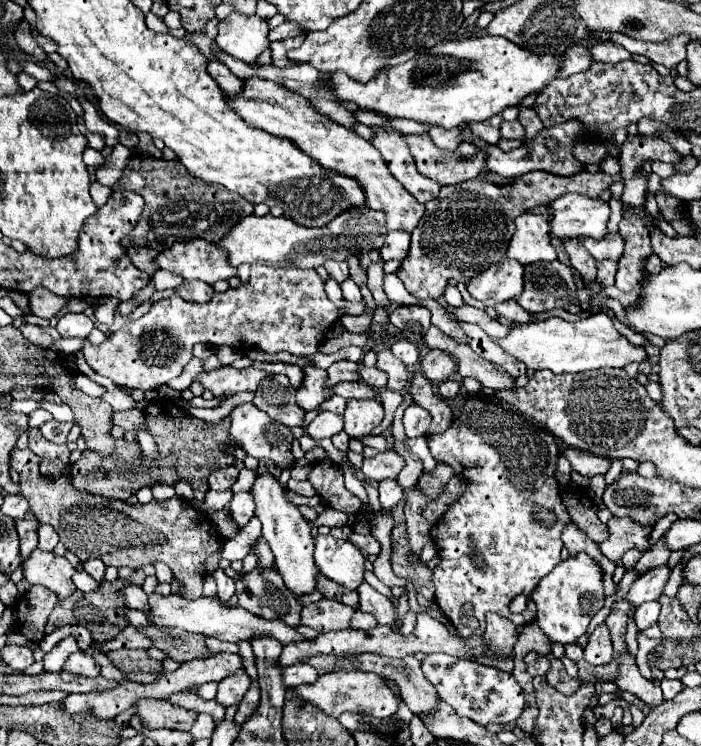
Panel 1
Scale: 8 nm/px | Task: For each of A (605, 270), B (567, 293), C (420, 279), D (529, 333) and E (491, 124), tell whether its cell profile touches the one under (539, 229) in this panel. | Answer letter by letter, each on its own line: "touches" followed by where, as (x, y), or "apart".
A: apart
B: touches (541, 260)
C: touches (512, 233)
D: apart
E: apart

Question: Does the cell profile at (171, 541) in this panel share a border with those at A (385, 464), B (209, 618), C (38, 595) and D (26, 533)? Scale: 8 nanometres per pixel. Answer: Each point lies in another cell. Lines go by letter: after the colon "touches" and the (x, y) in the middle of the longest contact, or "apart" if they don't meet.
A: apart
B: touches (191, 598)
C: apart
D: touches (34, 516)

